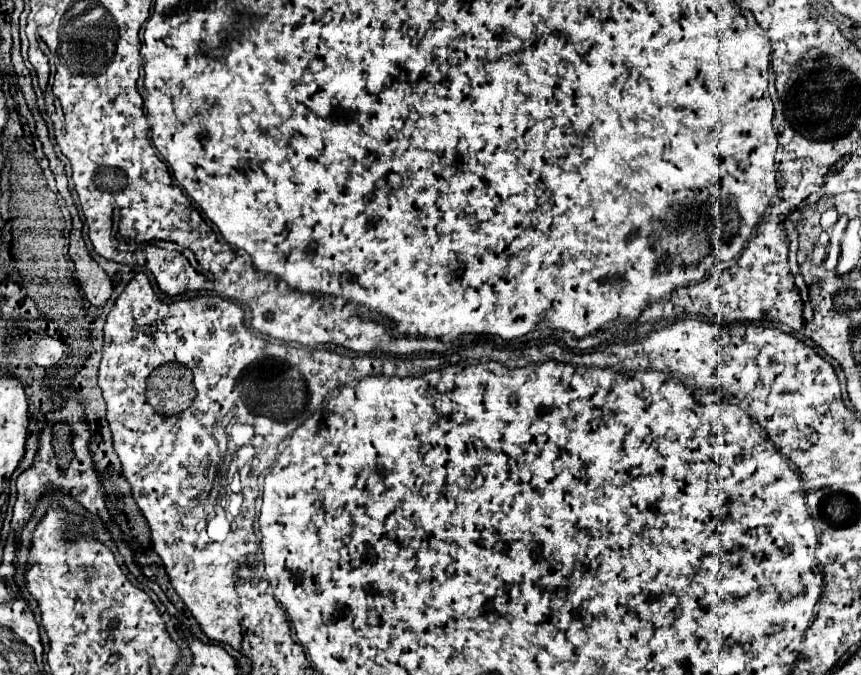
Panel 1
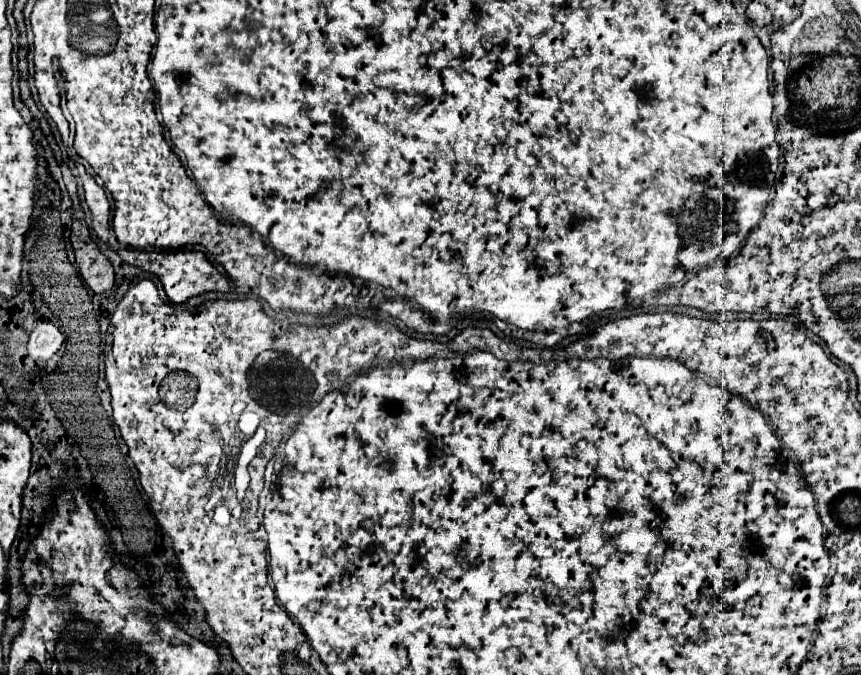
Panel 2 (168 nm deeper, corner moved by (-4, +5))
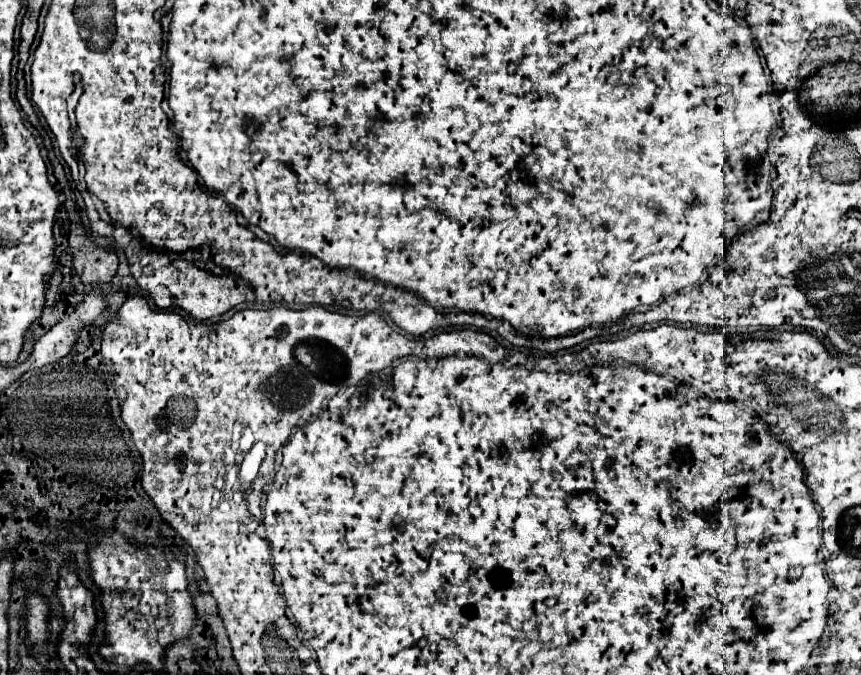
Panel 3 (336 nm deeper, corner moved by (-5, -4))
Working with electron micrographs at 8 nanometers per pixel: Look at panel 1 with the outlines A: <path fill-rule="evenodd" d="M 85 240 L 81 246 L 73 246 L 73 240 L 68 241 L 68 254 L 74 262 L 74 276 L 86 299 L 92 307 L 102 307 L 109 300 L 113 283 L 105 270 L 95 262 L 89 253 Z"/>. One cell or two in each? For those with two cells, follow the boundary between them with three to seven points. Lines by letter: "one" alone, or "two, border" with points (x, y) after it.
A: one

